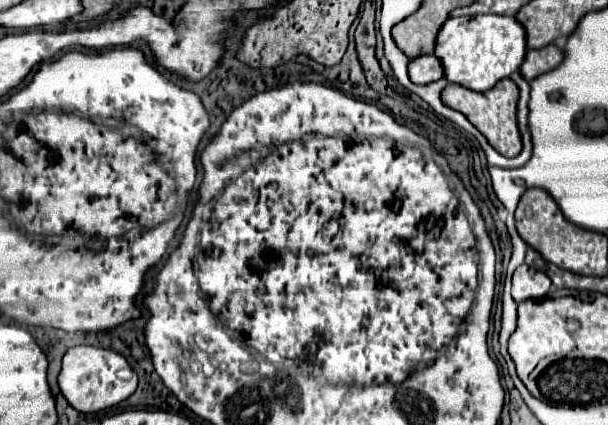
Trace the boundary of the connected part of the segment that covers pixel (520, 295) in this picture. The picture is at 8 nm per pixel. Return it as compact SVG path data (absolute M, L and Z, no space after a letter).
M522 264L520 268L516 268L514 276L512 276L512 298L516 302L522 300L538 300L544 298L550 290L550 278L536 268L530 268L526 264Z

